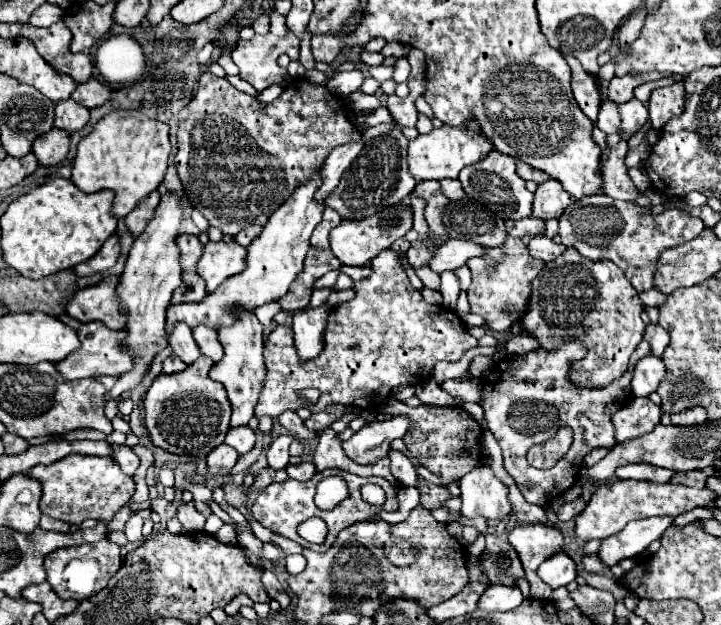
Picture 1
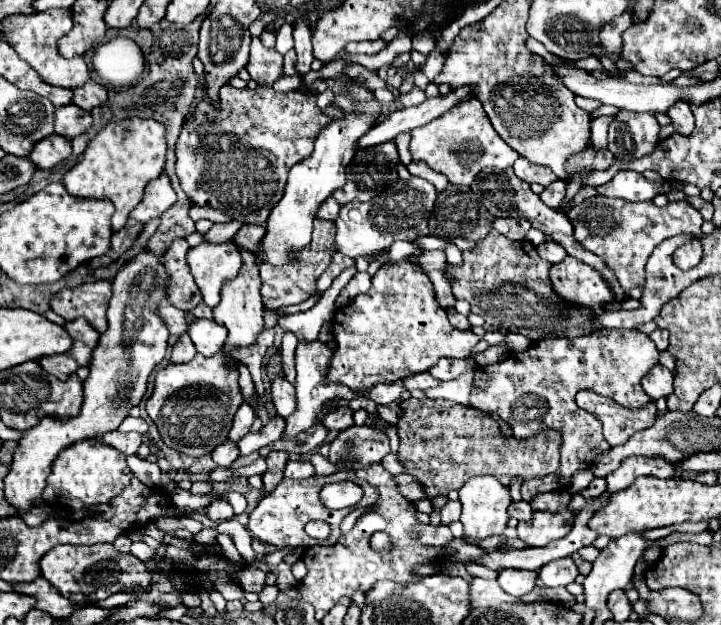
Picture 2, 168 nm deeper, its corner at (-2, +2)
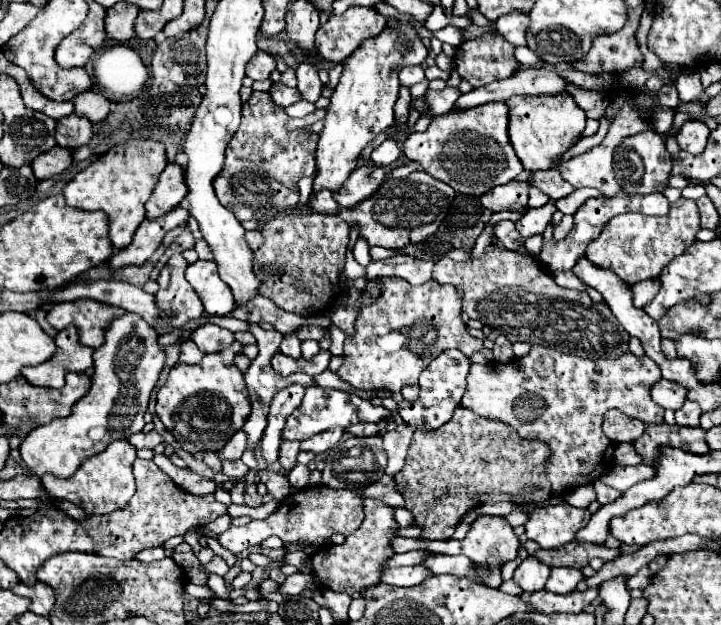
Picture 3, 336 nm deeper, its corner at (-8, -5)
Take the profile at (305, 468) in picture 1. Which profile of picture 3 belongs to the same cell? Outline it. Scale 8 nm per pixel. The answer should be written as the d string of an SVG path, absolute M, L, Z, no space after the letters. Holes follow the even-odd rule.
M296 465L290 473L288 473L288 481L290 481L290 485L294 487L294 489L304 489L304 487L308 487L308 483L310 483L310 469L306 467L306 465Z

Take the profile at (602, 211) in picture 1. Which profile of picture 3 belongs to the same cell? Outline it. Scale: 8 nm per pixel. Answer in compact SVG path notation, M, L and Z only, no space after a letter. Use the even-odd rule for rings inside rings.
M680 197L676 203L672 203L670 213L662 217L650 217L642 213L622 213L612 217L604 225L600 237L586 247L586 257L594 265L616 271L624 281L628 281L628 285L634 285L638 281L658 277L662 267L668 265L672 257L684 253L684 249L696 241L700 229L696 201Z

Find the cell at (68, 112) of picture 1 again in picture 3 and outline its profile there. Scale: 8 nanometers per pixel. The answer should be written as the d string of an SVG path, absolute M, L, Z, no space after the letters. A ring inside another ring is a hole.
M68 115L58 119L56 127L56 143L66 149L76 149L84 143L88 143L92 137L92 123L84 117Z

